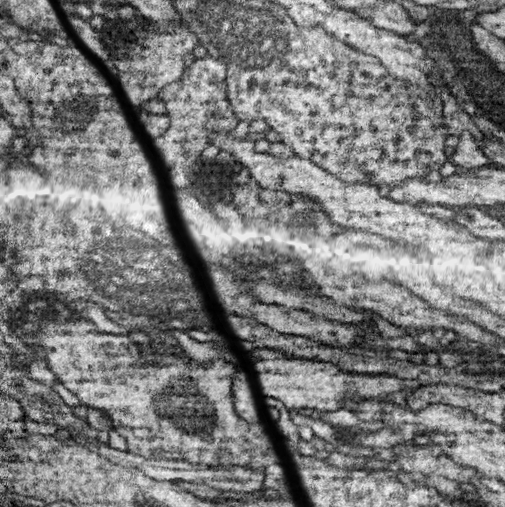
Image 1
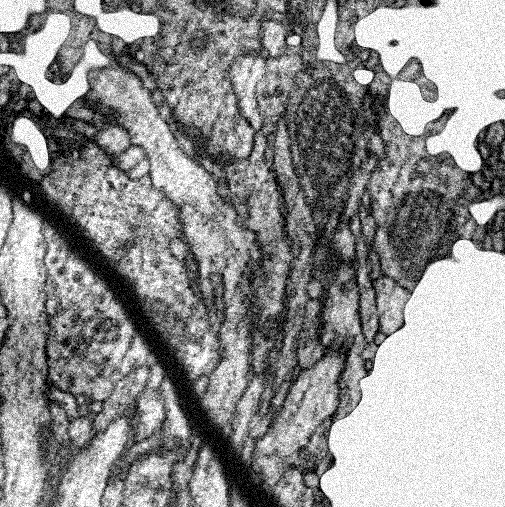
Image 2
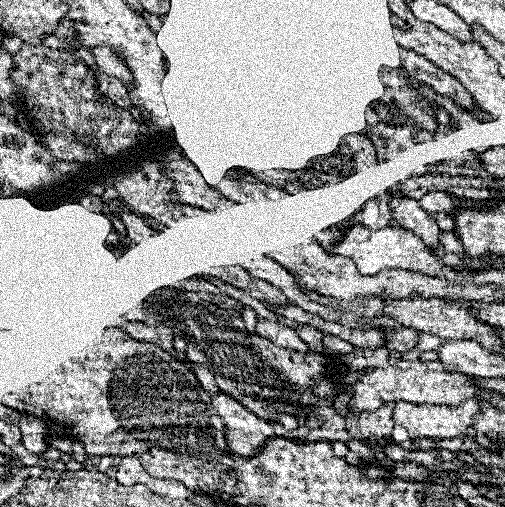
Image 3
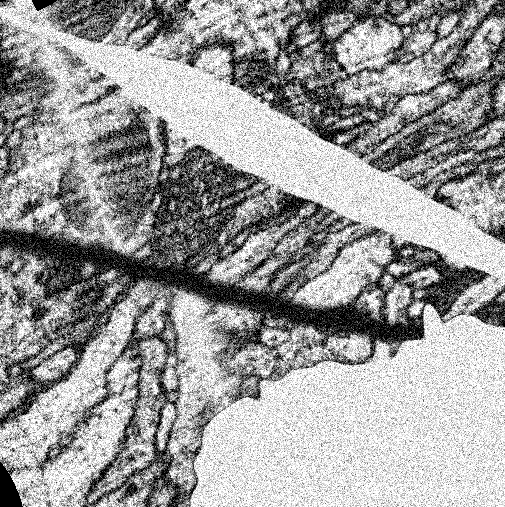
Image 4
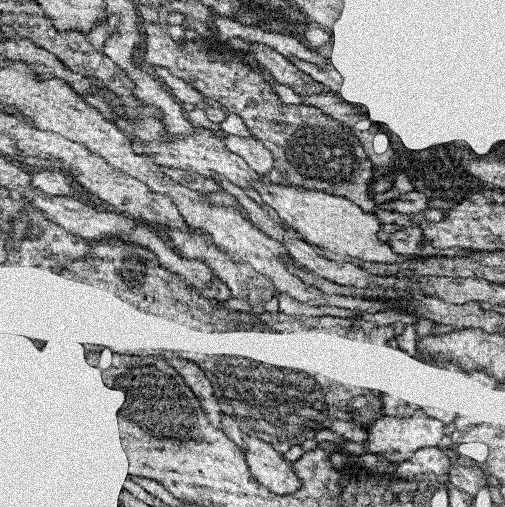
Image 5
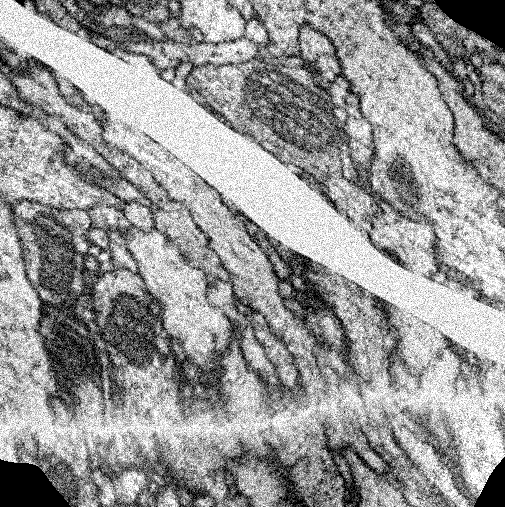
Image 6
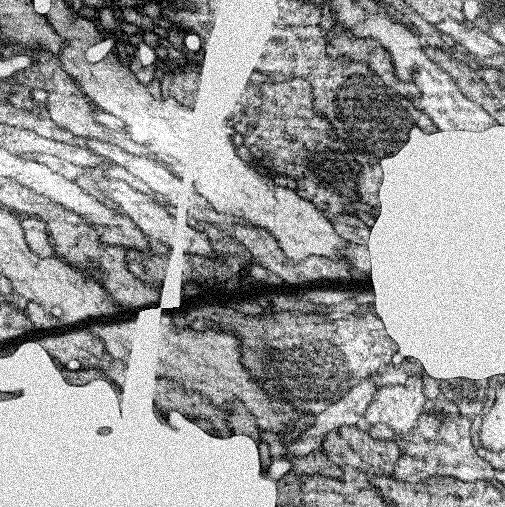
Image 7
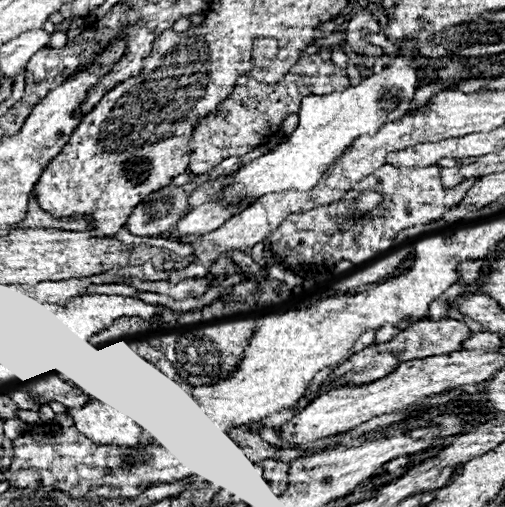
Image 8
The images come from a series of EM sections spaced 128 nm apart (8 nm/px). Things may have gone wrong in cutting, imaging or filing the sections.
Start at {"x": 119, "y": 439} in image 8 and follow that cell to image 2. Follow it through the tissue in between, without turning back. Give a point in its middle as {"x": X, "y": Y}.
{"x": 290, "y": 495}

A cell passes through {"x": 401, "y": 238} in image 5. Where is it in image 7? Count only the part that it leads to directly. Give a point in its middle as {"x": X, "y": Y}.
{"x": 363, "y": 258}

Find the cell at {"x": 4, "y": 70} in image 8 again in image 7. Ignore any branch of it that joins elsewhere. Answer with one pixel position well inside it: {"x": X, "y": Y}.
{"x": 475, "y": 41}

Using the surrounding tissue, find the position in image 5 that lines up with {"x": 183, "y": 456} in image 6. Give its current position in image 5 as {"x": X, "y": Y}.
{"x": 218, "y": 67}

